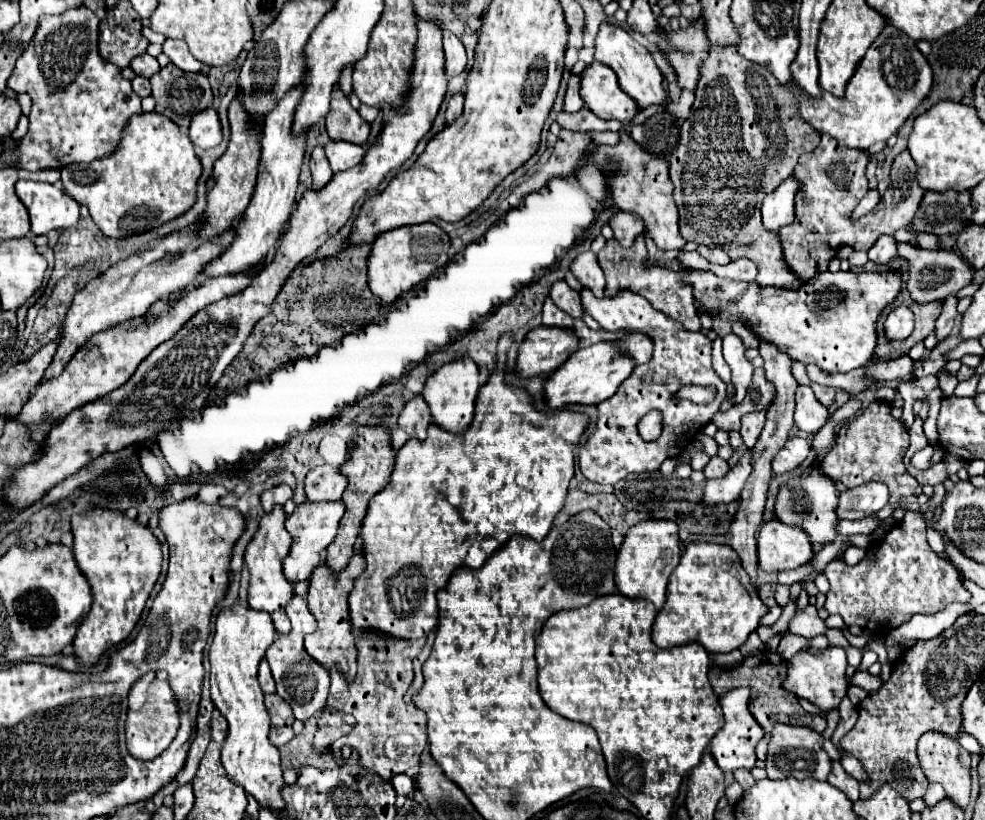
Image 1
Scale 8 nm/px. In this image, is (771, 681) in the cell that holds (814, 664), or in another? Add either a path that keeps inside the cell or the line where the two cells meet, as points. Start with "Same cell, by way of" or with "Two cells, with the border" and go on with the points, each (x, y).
Two cells, with the border (786, 661), (787, 674), (782, 680), (782, 686), (800, 698)

